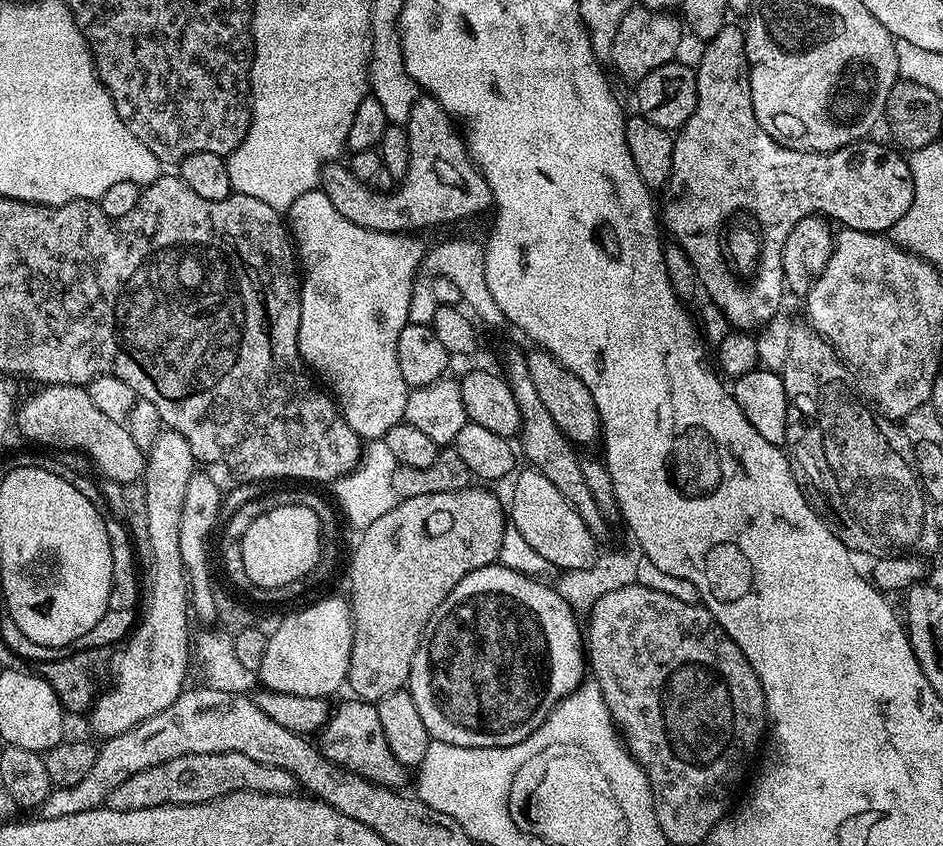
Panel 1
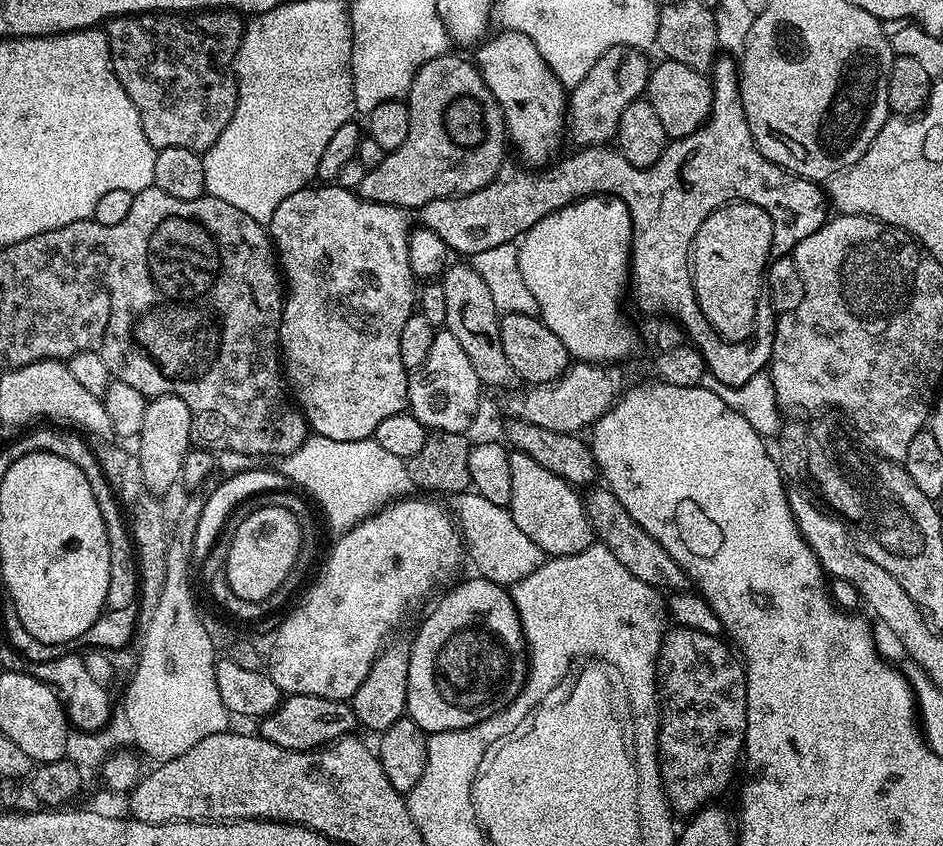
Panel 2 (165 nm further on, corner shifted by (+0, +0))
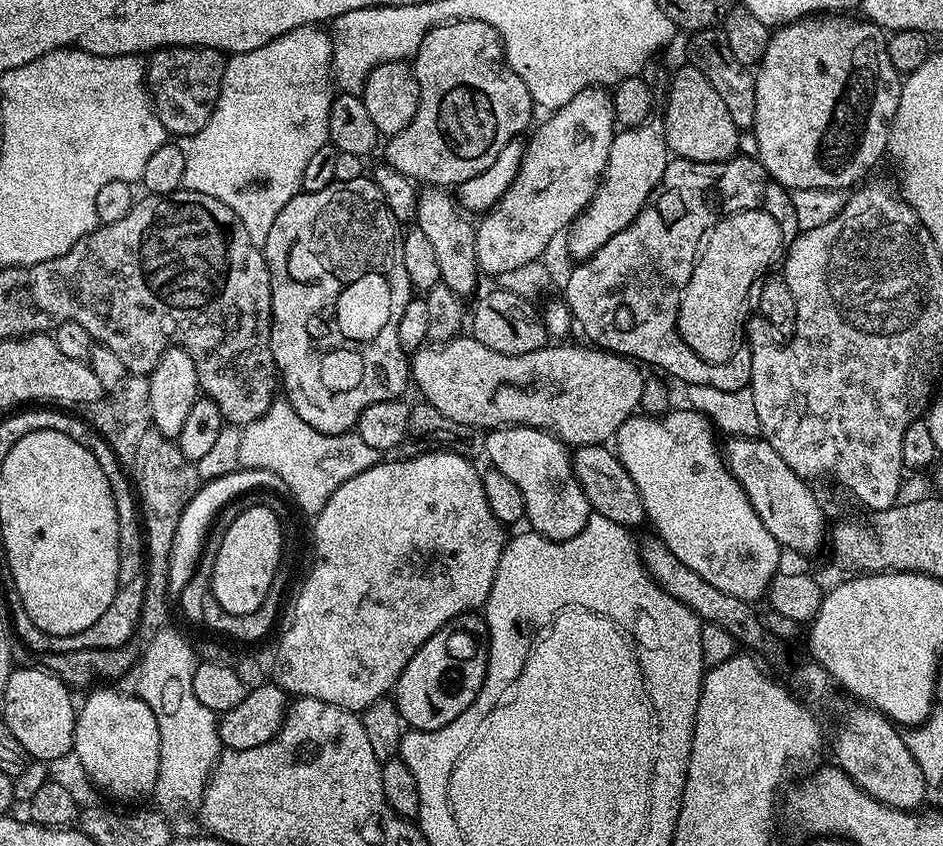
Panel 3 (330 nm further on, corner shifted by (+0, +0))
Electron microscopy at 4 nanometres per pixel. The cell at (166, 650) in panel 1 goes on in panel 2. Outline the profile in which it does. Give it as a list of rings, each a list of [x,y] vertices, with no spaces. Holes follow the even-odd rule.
[[[157,396],[149,399],[146,406],[146,419],[138,437],[138,455],[142,466],[143,487],[152,494],[160,494],[172,488],[180,480],[182,462],[190,450],[192,439],[192,415],[190,406],[177,396]]]

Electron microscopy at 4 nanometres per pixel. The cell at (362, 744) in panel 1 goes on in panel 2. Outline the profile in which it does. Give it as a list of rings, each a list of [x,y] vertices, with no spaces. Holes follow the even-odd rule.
[[[310,694],[285,695],[277,708],[269,716],[263,717],[259,724],[258,734],[263,740],[269,740],[274,742],[274,746],[282,746],[295,752],[308,752],[311,748],[330,744],[342,736],[355,733],[358,728],[351,703],[327,700]]]

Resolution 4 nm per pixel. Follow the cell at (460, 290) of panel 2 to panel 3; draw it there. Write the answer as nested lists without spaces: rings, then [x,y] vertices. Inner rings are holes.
[[[435,186],[419,189],[416,197],[415,227],[420,228],[434,246],[442,283],[450,286],[450,290],[454,290],[461,298],[468,298],[475,290],[476,283],[482,280],[476,257],[476,224],[467,219],[471,220],[462,211],[449,189]]]

